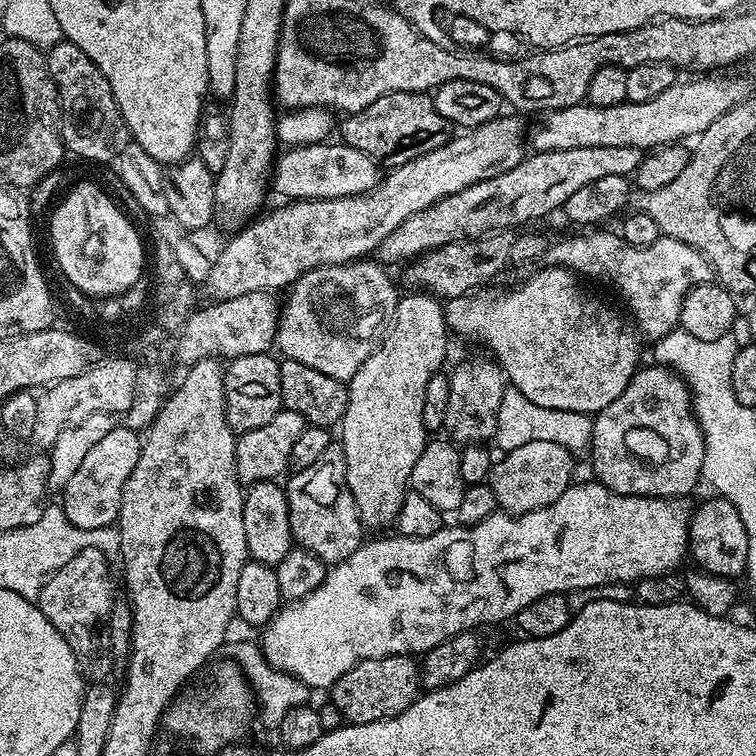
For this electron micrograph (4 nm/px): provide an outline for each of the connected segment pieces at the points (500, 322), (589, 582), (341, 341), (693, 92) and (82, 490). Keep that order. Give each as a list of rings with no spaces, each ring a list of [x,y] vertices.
[[[544,266],[541,272],[536,272],[529,280],[522,281],[513,292],[504,292],[501,296],[496,297],[480,296],[484,294],[469,294],[443,301],[444,321],[448,324],[449,333],[456,335],[457,332],[458,335],[465,336],[468,340],[481,340],[481,342],[493,352],[489,353],[494,357],[496,363],[499,364],[500,370],[504,373],[507,383],[511,385],[511,387],[519,390],[520,393],[525,394],[526,398],[529,398],[530,402],[534,402],[536,406],[593,415],[605,409],[610,402],[614,402],[615,398],[620,397],[622,391],[626,390],[628,383],[635,378],[642,364],[642,361],[640,361],[640,343],[642,343],[642,340],[638,335],[637,329],[633,327],[623,315],[620,317],[610,305],[603,304],[602,301],[591,296],[583,286],[585,287],[581,277],[577,276],[576,273],[569,270],[569,268]]]
[[[591,482],[592,484],[573,483],[550,506],[542,510],[527,512],[521,516],[513,516],[503,510],[497,510],[490,518],[471,526],[442,526],[434,534],[426,538],[410,538],[409,536],[397,535],[396,540],[372,540],[361,543],[354,554],[350,554],[340,563],[331,565],[328,577],[303,600],[288,602],[276,613],[273,620],[263,629],[264,645],[262,651],[273,668],[289,673],[301,680],[309,690],[316,688],[331,689],[333,684],[346,674],[358,662],[373,660],[374,658],[386,658],[387,656],[412,656],[423,654],[434,646],[446,642],[451,636],[457,636],[463,632],[479,629],[479,624],[500,624],[503,620],[511,621],[534,598],[542,598],[545,592],[563,592],[569,594],[582,588],[598,588],[605,584],[628,584],[635,585],[637,581],[648,577],[664,578],[672,572],[684,556],[689,555],[690,545],[688,542],[688,522],[690,508],[684,505],[685,501],[680,498],[665,498],[663,496],[623,496],[617,492],[611,492],[605,484]]]
[[[372,258],[353,260],[351,264],[325,264],[322,268],[311,268],[309,272],[303,272],[287,289],[288,305],[286,303],[283,305],[280,323],[276,330],[276,344],[284,351],[283,355],[289,360],[302,362],[302,366],[314,366],[314,370],[322,370],[322,374],[330,374],[330,378],[338,378],[345,382],[351,380],[354,374],[358,374],[362,362],[366,362],[366,358],[376,353],[386,335],[386,325],[396,315],[398,291],[396,292],[395,282],[388,277],[388,272],[389,269],[385,265]]]
[[[708,74],[703,78],[681,79],[657,97],[644,102],[625,102],[618,106],[594,106],[590,103],[553,108],[530,132],[532,152],[582,150],[582,146],[630,146],[641,150],[662,148],[683,141],[683,136],[699,137],[726,110],[743,102],[750,88],[744,80],[731,80],[728,74]]]
[[[113,426],[110,434],[105,434],[86,454],[82,466],[74,473],[74,478],[62,489],[62,507],[66,518],[82,530],[115,525],[120,515],[122,490],[126,478],[138,466],[142,436],[137,429],[127,426]]]

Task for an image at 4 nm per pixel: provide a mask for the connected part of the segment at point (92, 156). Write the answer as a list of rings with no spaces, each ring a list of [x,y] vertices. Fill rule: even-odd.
[[[61,39],[53,48],[47,49],[48,73],[60,95],[60,111],[63,123],[60,136],[69,153],[81,156],[84,160],[97,160],[107,165],[115,156],[122,154],[130,142],[128,123],[110,90],[110,82],[94,66],[78,46],[69,40]]]

